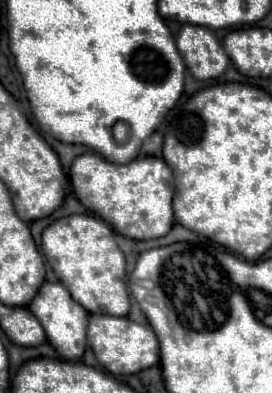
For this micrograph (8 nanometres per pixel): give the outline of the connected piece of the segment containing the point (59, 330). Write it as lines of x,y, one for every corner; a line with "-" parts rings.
43,283
43,287
41,287
41,289
39,289
39,293
37,293
37,297
35,297
35,299
33,299
31,303
29,303
29,309
31,309
31,313
33,313
33,315
35,315
35,317
37,317
39,321
41,321
41,325
43,325
43,329
45,329
45,333
47,333
47,339
49,339
49,343
53,345
53,349
55,349
55,351
57,351
57,353
59,353
59,355
61,355
63,359
67,359
67,361
79,361
79,359
83,357
83,353
85,353
85,345
89,345
89,341
87,341
87,329
89,329
89,317
91,317
91,315
103,315
103,314
91,314
85,309
83,309
83,307
81,307
81,305
79,305
77,301
73,301
73,297
69,295
69,291
67,291
67,289
65,289
65,285
61,285
61,283

